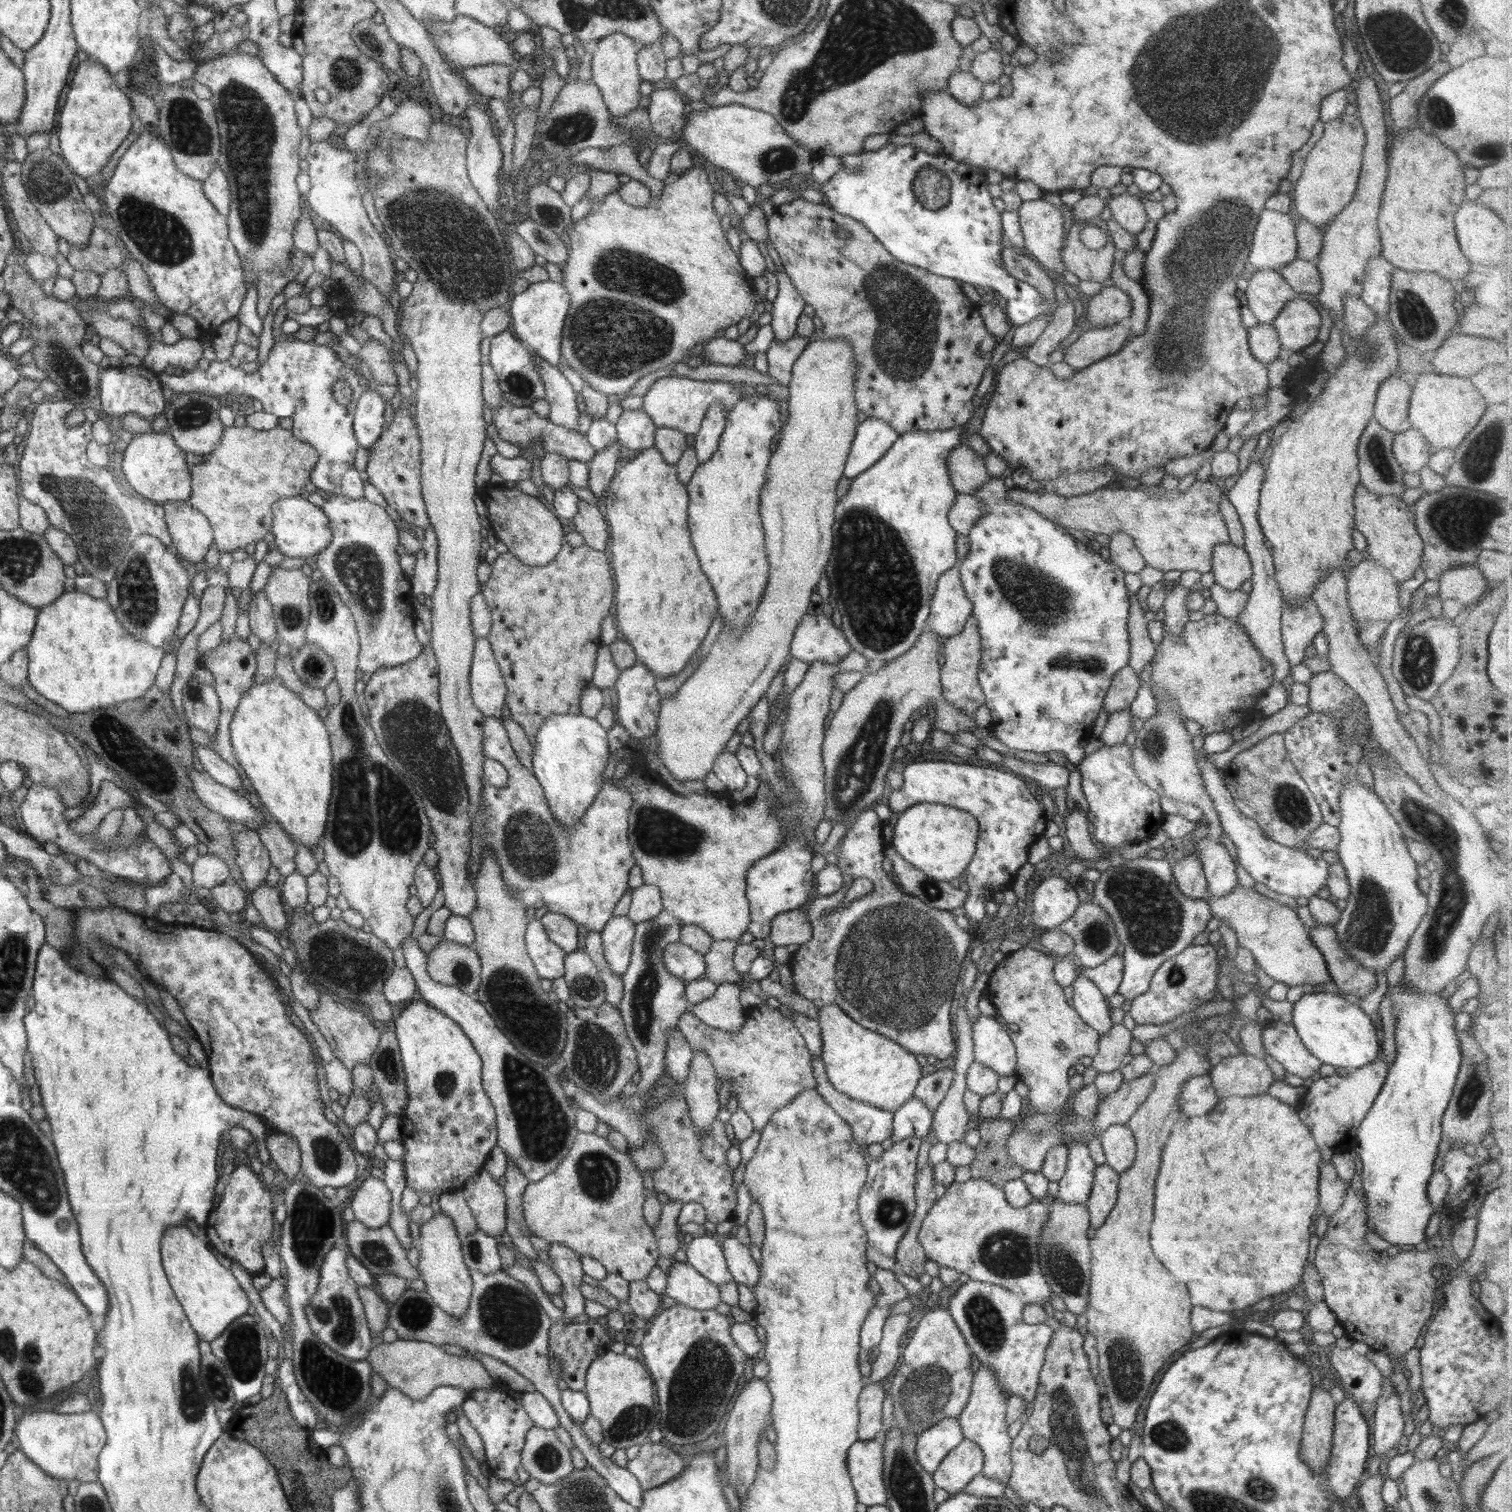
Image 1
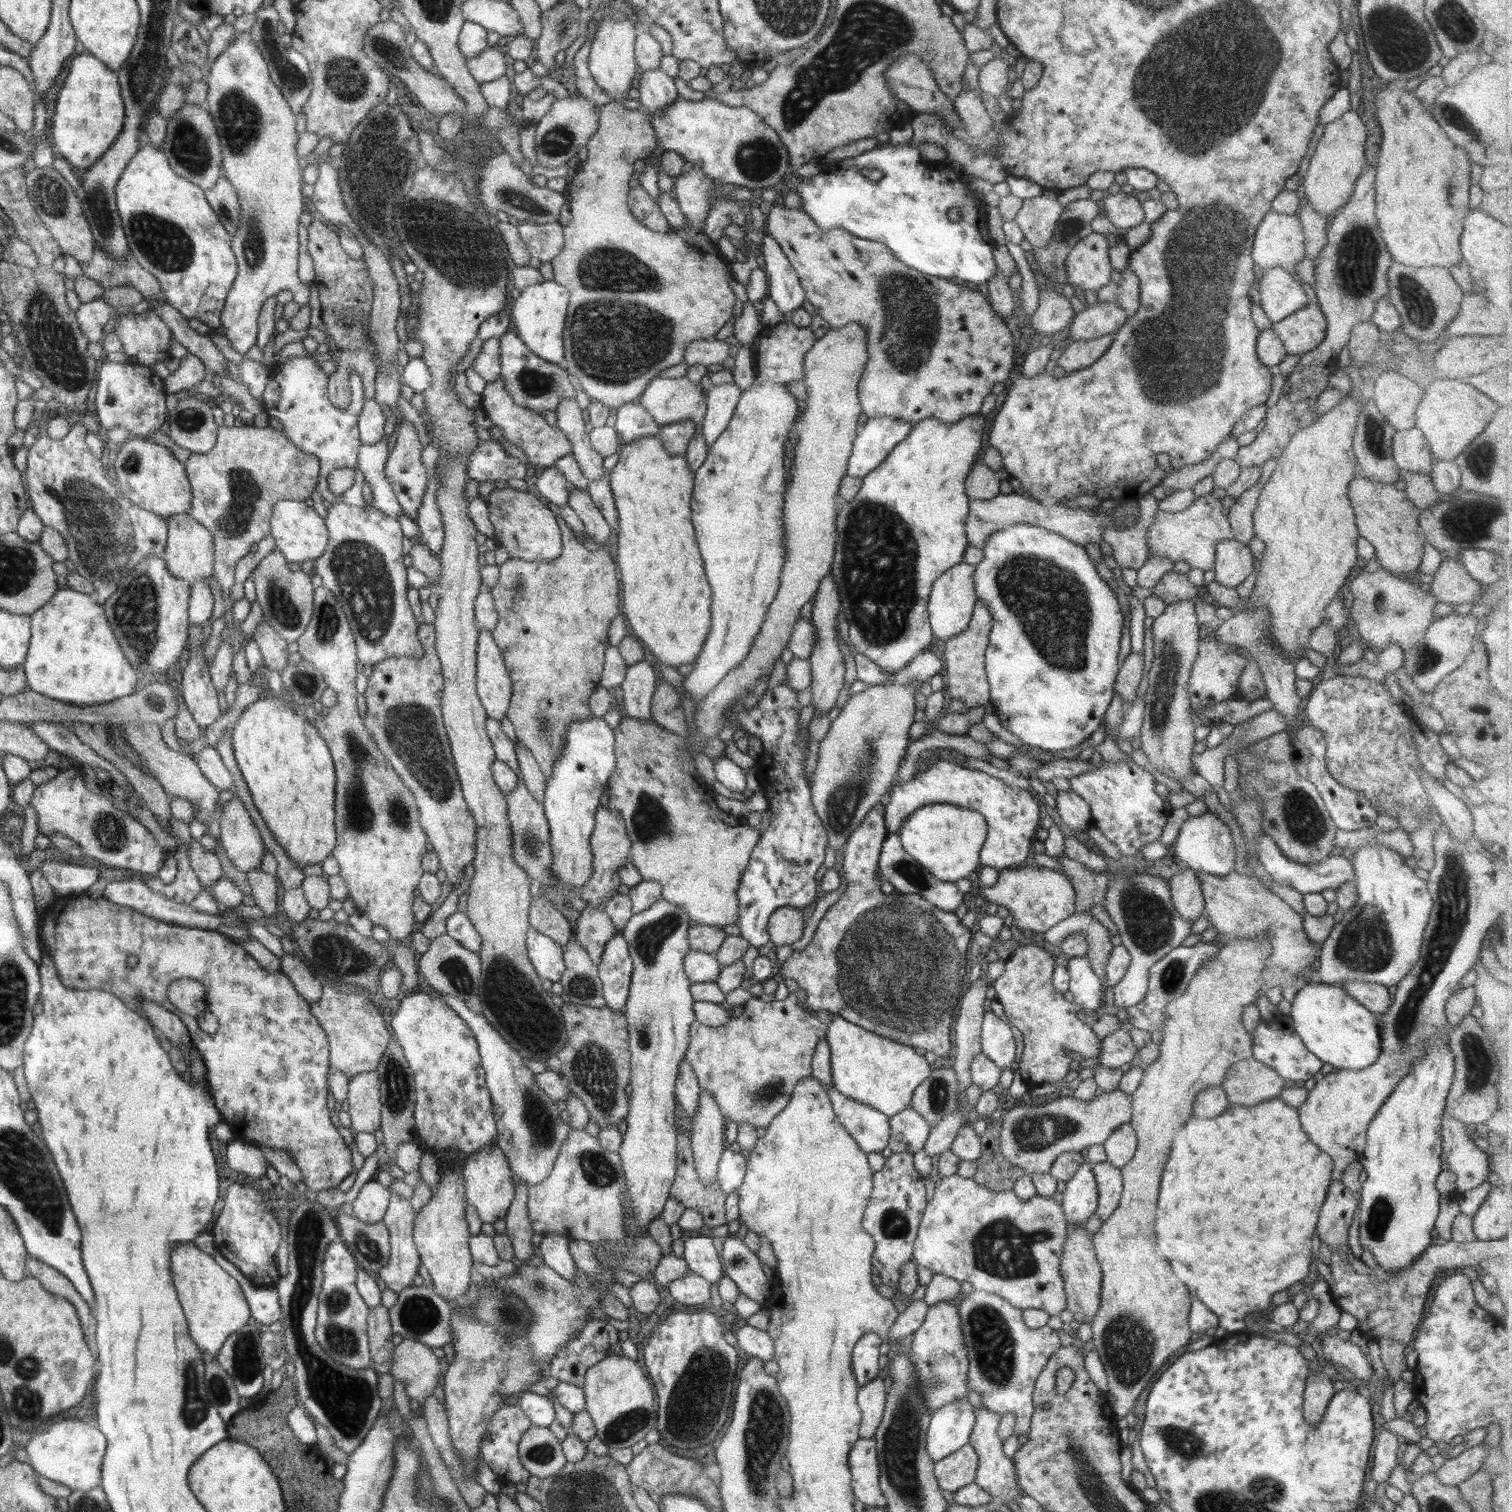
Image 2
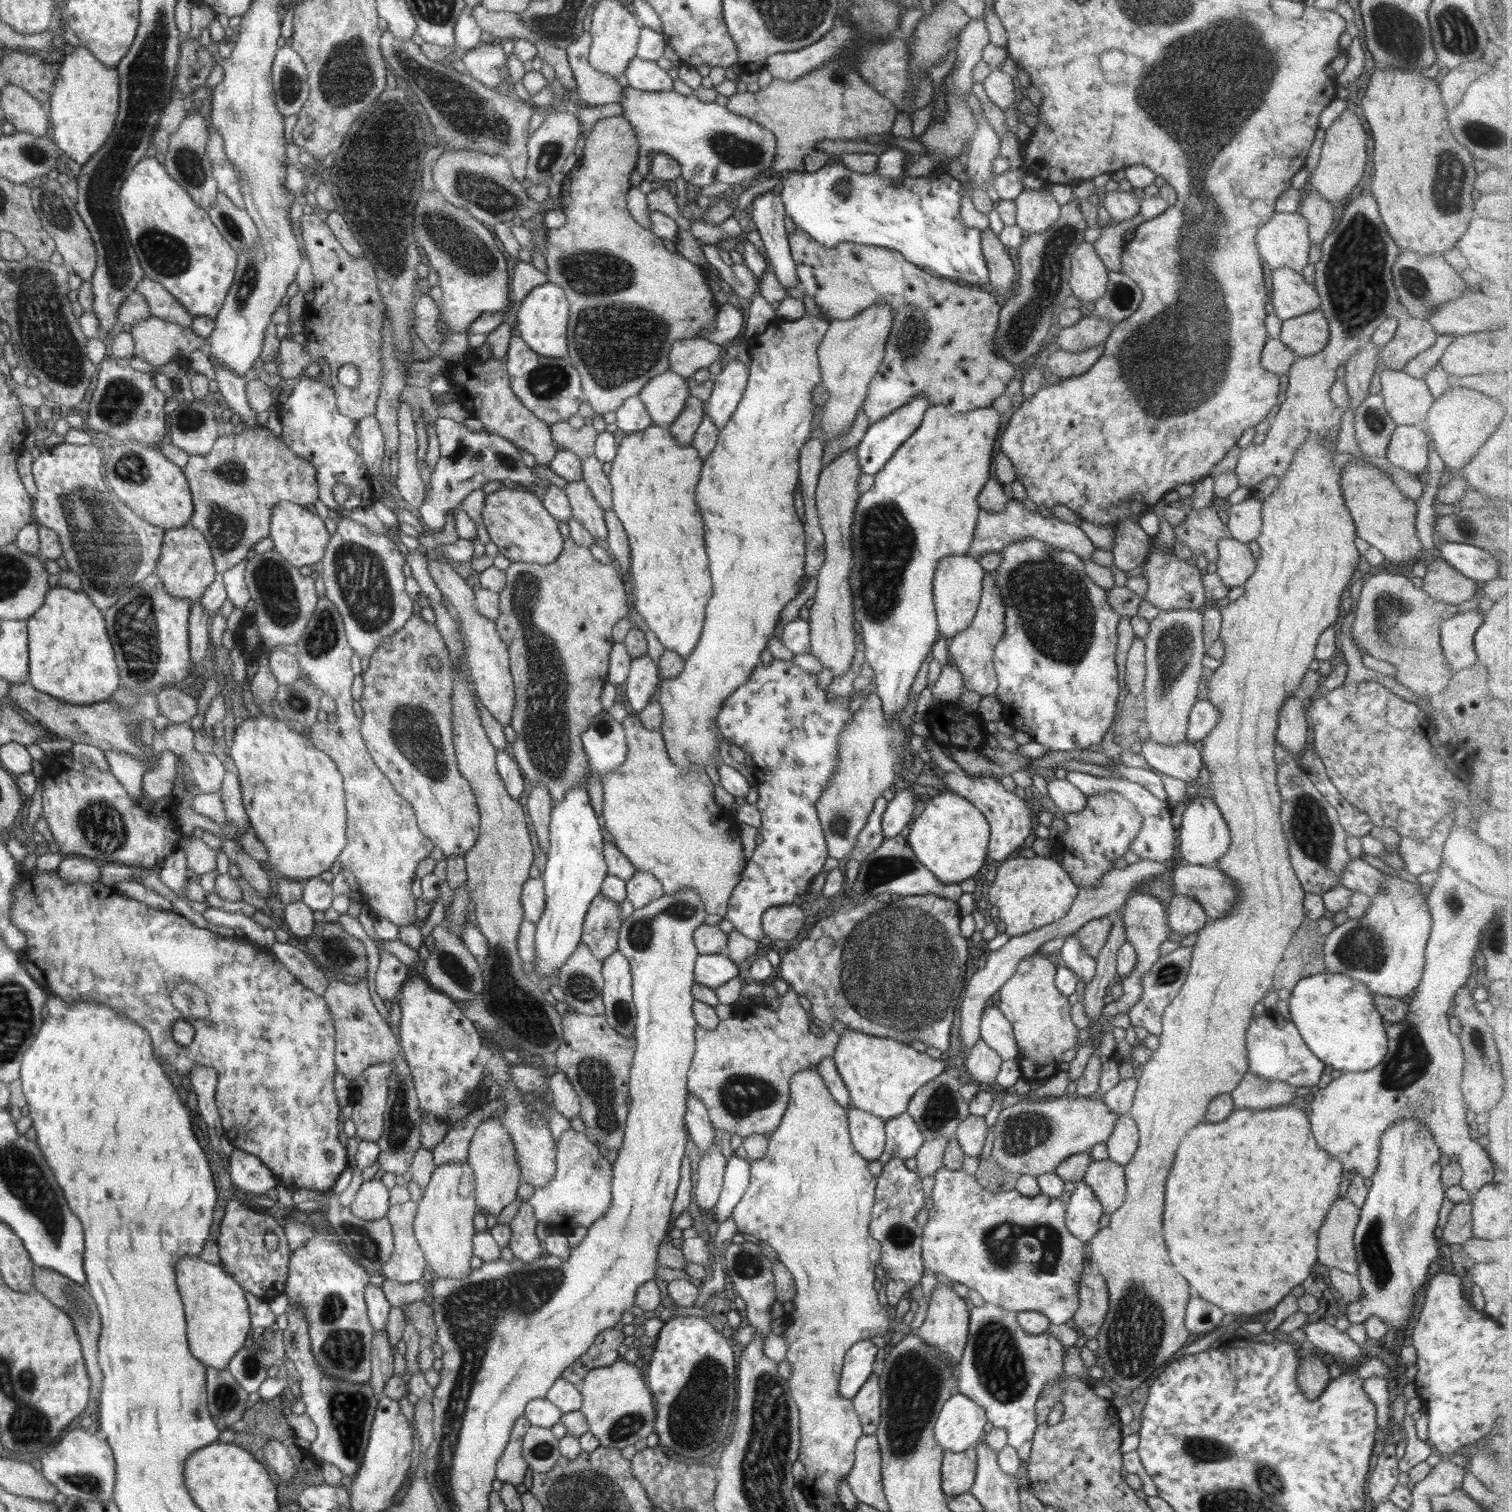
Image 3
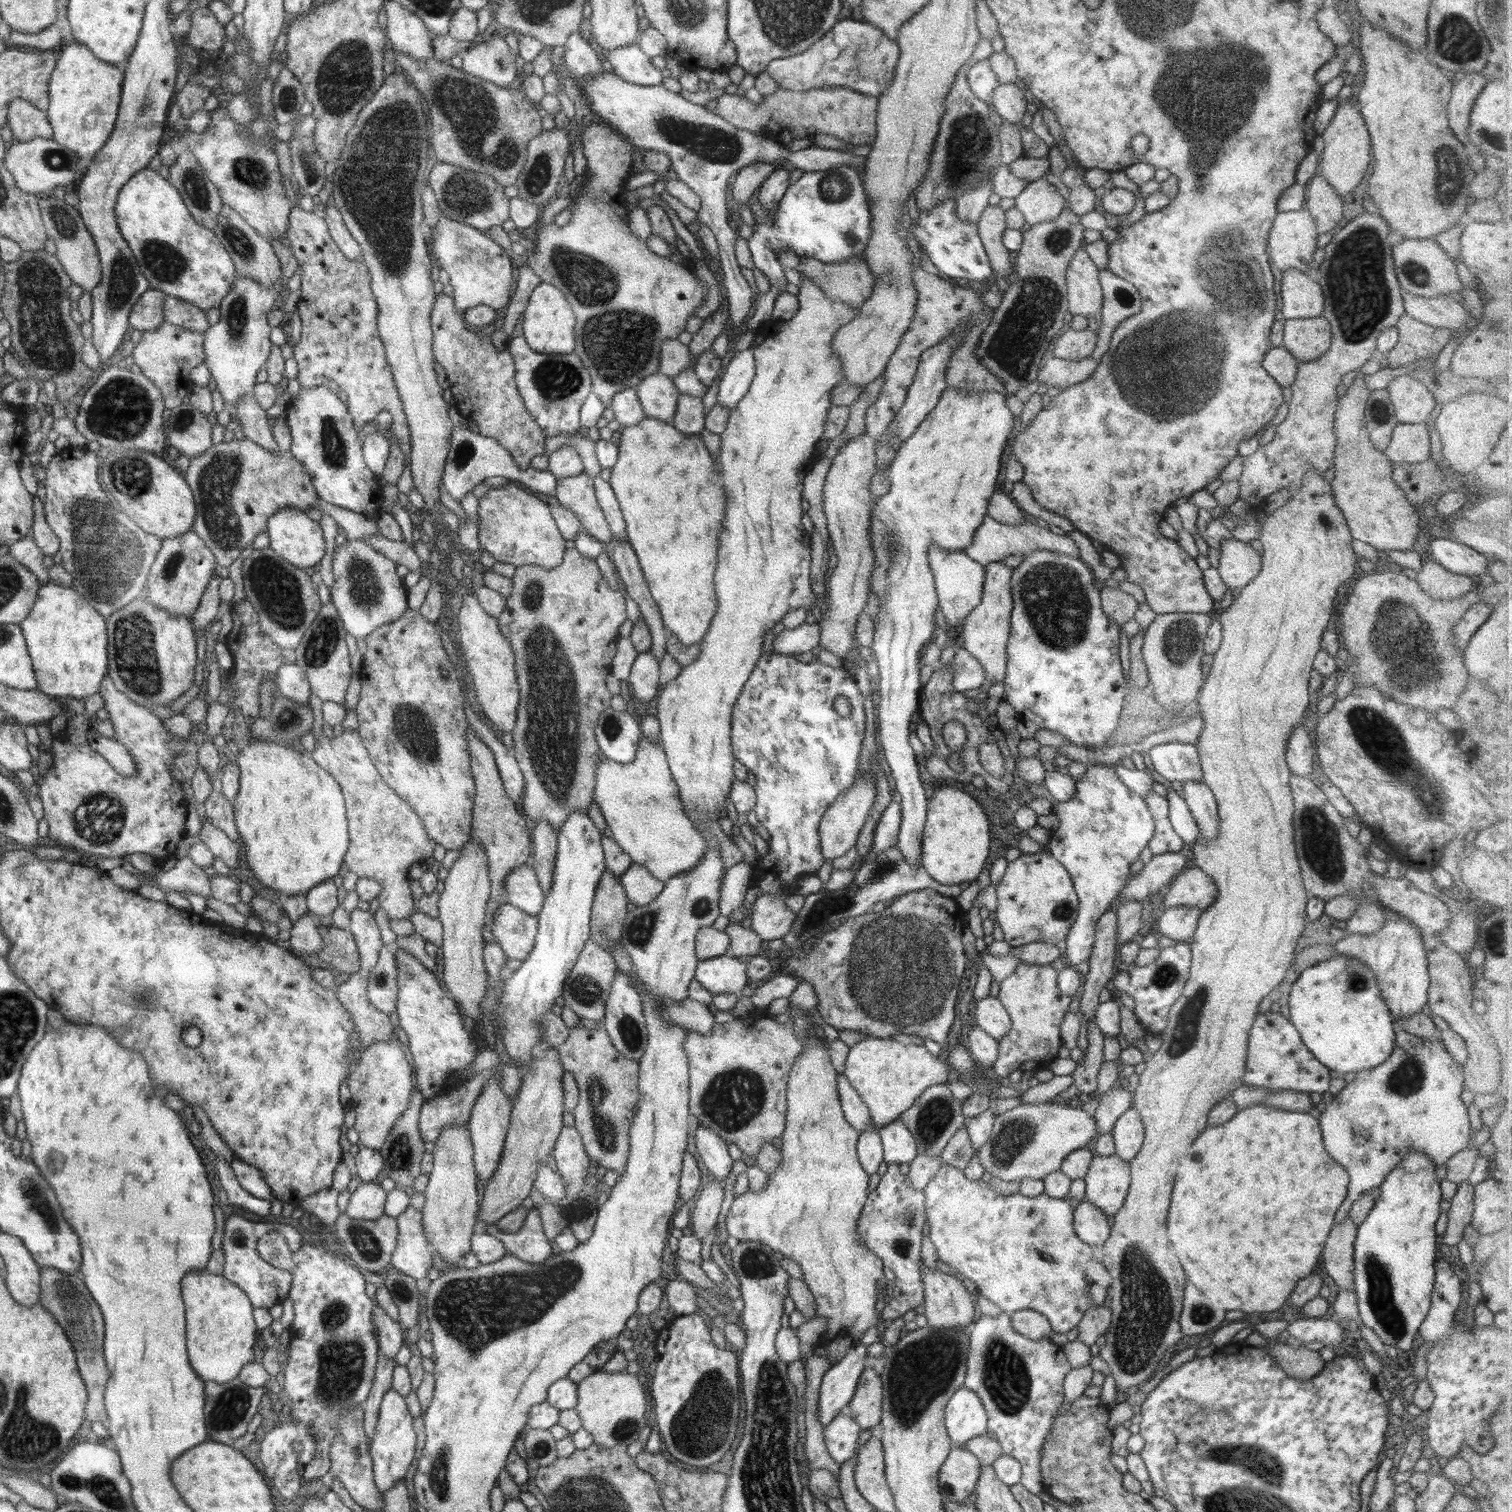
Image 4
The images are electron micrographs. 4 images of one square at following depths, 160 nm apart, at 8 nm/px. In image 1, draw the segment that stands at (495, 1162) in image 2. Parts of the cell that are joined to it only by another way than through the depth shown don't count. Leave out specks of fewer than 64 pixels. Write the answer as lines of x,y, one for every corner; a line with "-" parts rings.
488,1171
472,1175
460,1190
474,1215
478,1230
496,1239
506,1229
506,1197
503,1186

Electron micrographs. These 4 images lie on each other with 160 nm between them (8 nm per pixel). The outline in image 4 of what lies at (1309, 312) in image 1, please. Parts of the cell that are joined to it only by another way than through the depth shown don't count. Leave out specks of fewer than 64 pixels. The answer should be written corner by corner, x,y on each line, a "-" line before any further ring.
1323,316
1309,319
1285,319
1283,323
1283,347
1289,350
1298,362
1316,360
1331,347
1331,324

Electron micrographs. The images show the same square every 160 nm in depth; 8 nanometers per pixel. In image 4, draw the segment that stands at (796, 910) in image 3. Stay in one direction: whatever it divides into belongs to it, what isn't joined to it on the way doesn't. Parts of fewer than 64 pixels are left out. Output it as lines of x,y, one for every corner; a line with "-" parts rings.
760,896
753,903
751,929
766,942
781,939
790,930
796,915
782,899

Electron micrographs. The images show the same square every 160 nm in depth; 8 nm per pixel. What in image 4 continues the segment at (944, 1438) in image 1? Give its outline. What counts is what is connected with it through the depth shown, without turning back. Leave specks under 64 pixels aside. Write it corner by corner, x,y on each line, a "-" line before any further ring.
960,1387
950,1397
944,1411
944,1422
954,1446
963,1446
974,1436
987,1432
988,1415
980,1397

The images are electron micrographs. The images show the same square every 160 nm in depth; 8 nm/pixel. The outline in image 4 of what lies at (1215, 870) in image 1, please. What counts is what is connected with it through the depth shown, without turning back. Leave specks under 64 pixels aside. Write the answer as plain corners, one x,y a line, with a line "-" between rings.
1204,781
1183,782
1181,797
1187,802
1199,830
1198,839
1215,839
1219,831
1217,800

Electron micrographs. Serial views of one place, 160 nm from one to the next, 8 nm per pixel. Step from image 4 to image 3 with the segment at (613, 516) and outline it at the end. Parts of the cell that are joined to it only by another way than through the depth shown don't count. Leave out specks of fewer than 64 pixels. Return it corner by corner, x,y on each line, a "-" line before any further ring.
595,455
587,456
582,460
583,481
589,486
591,493
603,510
611,510
612,487
602,465
603,462
600,462

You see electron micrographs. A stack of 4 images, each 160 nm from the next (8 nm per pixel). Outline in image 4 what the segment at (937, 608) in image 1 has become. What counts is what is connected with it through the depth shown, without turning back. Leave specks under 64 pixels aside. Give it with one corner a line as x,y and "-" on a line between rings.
938,545
928,547
928,558
939,598
940,621
946,626
956,626
965,621
978,607
983,595
985,566
972,560
963,550
949,551

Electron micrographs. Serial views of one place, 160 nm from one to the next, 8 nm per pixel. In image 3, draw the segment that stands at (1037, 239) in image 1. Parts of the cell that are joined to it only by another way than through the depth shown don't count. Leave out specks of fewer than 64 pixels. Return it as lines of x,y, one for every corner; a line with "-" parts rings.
1047,188
1026,190
1015,200
1017,225
1030,235
1050,228
1061,214
1061,207

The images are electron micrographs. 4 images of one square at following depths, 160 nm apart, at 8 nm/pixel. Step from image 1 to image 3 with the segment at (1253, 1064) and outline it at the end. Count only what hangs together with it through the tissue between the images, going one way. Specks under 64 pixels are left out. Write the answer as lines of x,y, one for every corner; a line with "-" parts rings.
1245,1072
1238,1087
1230,1093
1235,1109
1272,1109
1291,1105
1297,1088
1281,1080
1272,1080

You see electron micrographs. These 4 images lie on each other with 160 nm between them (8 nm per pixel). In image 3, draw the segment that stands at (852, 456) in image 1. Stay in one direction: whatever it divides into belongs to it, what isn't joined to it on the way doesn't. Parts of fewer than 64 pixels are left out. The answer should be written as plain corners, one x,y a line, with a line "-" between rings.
916,395
908,404
898,408
894,413
888,414
882,420
871,424
860,441
856,444
859,467
862,473
874,475
880,472
884,465
894,456
896,449
919,427
924,418
929,400
924,395

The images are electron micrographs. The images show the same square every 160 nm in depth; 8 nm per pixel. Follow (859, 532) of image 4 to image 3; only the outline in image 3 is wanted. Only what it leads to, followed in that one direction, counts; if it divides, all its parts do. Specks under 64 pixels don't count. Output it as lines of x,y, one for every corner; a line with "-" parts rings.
855,447
843,451
819,474
815,490
815,503
825,536
826,559
815,576
818,580
818,590
814,596
815,601
810,609
807,624
811,654
816,656
823,668
830,670
832,680
844,676
850,670
859,643
859,637
853,628
853,594
850,584
853,567
851,526
860,495
857,489
858,477
862,473
857,458

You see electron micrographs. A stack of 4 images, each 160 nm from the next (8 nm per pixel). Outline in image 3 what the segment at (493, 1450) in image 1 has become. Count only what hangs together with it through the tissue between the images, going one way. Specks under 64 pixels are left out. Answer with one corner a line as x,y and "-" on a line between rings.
520,1416
514,1423
508,1444
496,1465
495,1477
502,1483
517,1487
524,1482
524,1476
527,1476
528,1466
522,1456
522,1445
530,1425
530,1421
524,1416

